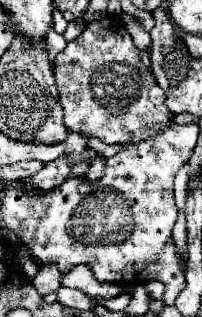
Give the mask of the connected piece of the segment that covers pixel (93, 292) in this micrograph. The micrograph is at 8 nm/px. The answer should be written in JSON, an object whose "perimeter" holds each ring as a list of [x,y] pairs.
{"perimeter":[[[75,266],[69,274],[63,274],[61,284],[67,288],[77,288],[89,296],[101,296],[101,298],[115,298],[123,292],[121,286],[115,286],[111,282],[99,282],[93,276],[91,268],[87,266]]]}

